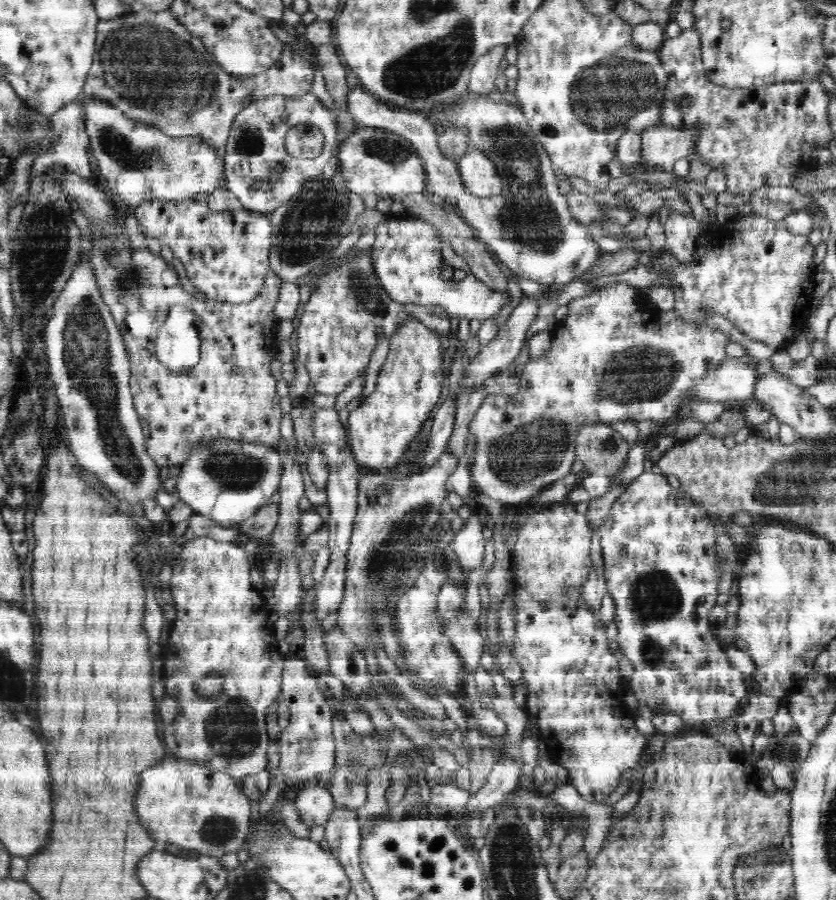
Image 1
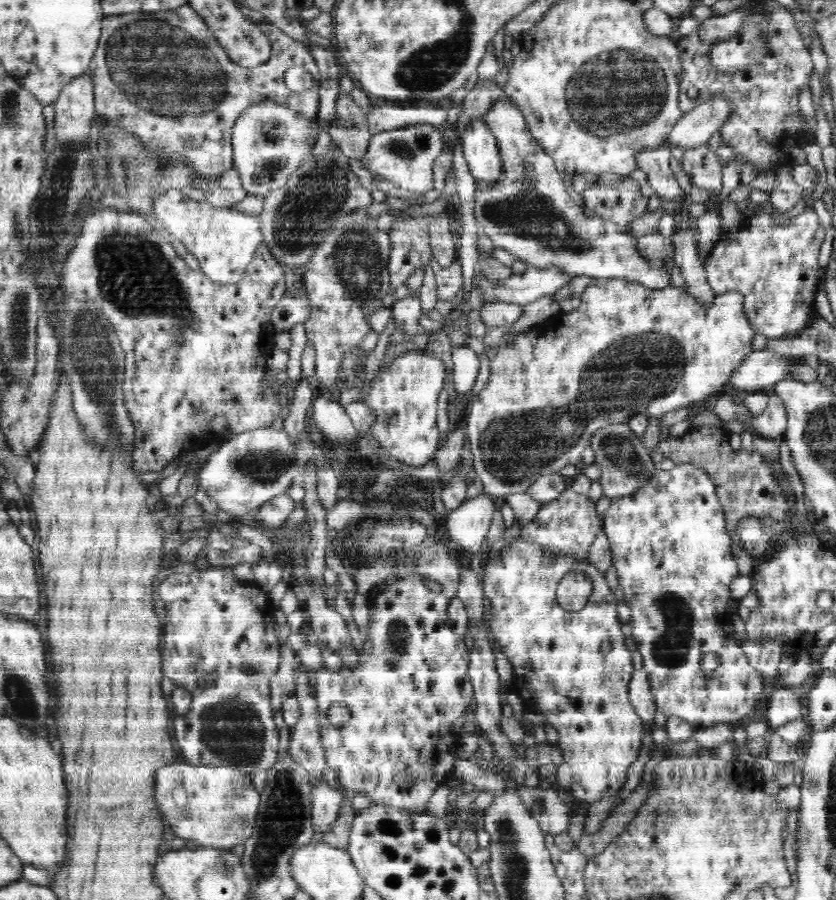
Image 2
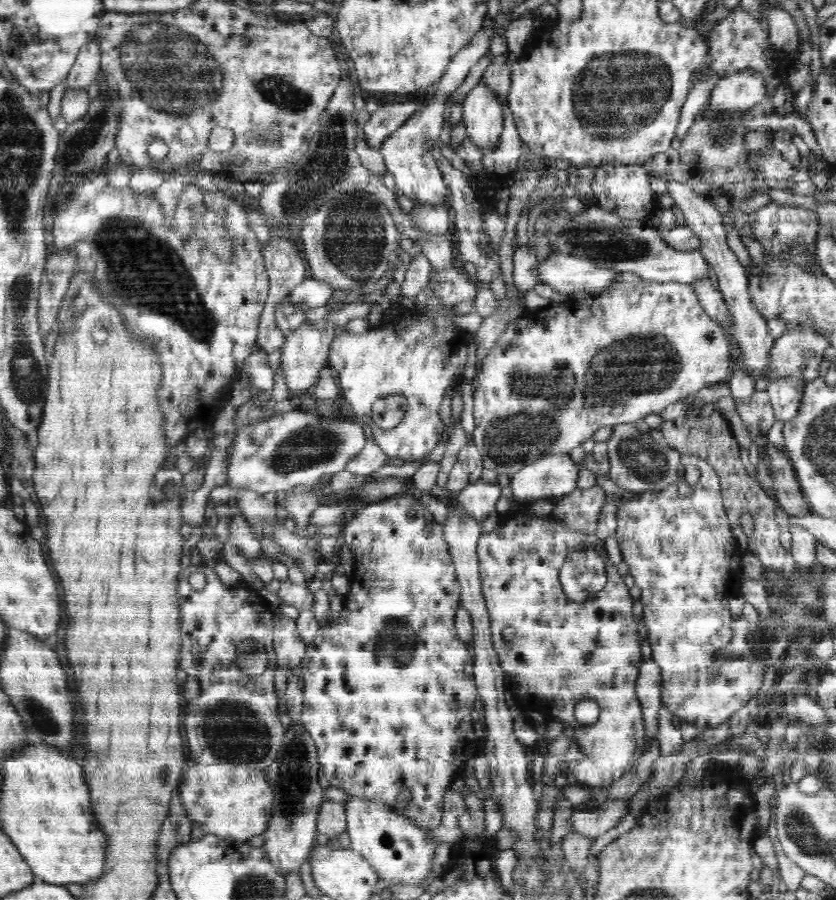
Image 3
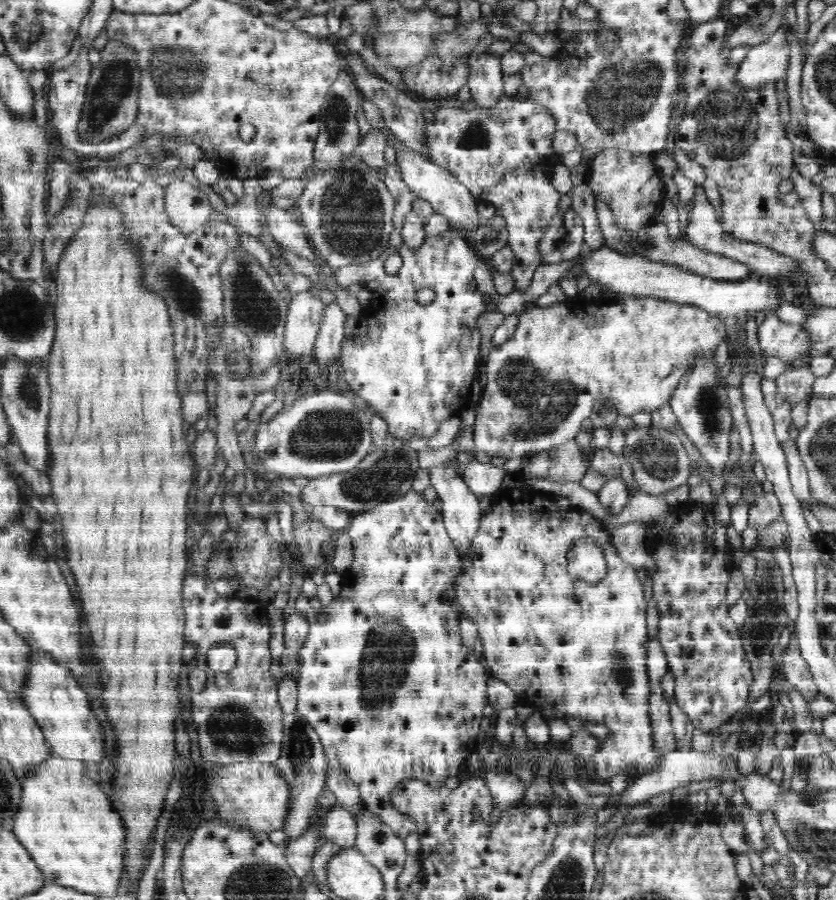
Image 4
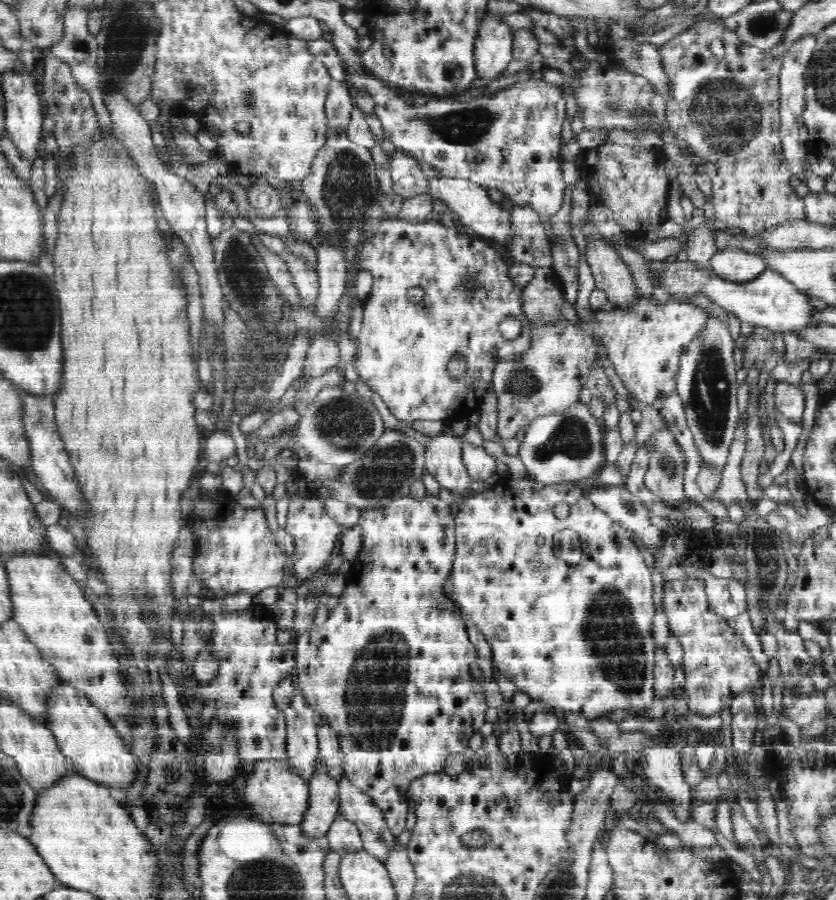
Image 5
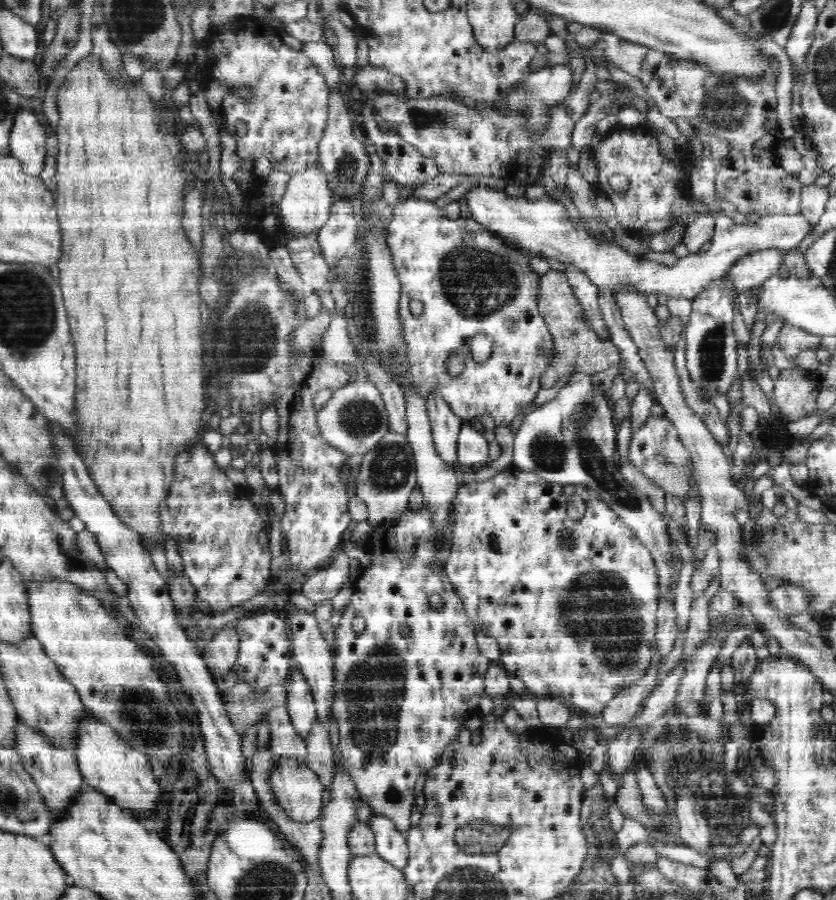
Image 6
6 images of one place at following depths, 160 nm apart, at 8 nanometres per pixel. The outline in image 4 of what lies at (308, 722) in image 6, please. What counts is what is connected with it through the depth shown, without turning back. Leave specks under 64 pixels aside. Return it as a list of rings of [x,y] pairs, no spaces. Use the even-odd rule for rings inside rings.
[[[296,713],[283,714],[283,747],[279,760],[275,763],[280,775],[290,784],[291,808],[286,823],[281,828],[287,836],[287,844],[298,840],[310,826],[312,816],[316,814],[318,796],[327,789],[326,772],[329,762],[324,755],[323,744],[312,726],[304,720],[304,716]]]

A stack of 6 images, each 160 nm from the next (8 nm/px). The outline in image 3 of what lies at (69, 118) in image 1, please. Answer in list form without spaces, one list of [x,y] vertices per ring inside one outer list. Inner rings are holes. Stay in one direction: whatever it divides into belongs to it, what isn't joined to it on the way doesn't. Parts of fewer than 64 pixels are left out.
[[[94,34],[94,40],[82,49],[76,56],[76,62],[67,74],[66,89],[71,90],[88,90],[92,82],[96,81],[96,74],[101,68],[101,52],[97,41],[97,34]]]

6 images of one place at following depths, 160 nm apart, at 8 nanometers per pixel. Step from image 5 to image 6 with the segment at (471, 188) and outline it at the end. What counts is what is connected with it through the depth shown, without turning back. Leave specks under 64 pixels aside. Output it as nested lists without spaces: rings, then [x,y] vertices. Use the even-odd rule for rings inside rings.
[[[476,187],[470,189],[465,197],[469,212],[472,212],[472,217],[476,222],[492,229],[505,240],[507,245],[529,251],[533,255],[572,263],[578,270],[584,272],[600,291],[634,288],[644,296],[664,294],[664,297],[668,296],[668,298],[694,300],[710,283],[726,276],[729,268],[738,259],[756,251],[766,250],[766,248],[790,251],[800,244],[815,227],[801,213],[767,215],[754,224],[735,224],[728,216],[717,212],[714,216],[715,231],[710,239],[710,248],[699,255],[696,252],[679,258],[677,263],[670,268],[664,264],[638,260],[632,254],[608,242],[596,244],[591,232],[585,230],[583,226],[574,228],[574,224],[568,222],[566,210],[562,208],[561,202],[547,195],[530,202],[525,195],[519,198],[488,187]]]

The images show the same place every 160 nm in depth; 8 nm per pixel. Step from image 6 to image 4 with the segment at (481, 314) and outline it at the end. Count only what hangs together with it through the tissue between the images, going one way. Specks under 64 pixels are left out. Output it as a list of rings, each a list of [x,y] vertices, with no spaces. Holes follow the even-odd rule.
[[[452,228],[445,233],[432,233],[429,236],[425,236],[424,241],[421,242],[417,247],[410,247],[410,245],[401,244],[400,248],[390,247],[389,244],[385,246],[385,249],[381,252],[380,256],[374,258],[374,260],[362,261],[361,264],[352,264],[352,266],[344,266],[332,274],[332,279],[336,285],[342,287],[342,289],[349,287],[352,284],[360,284],[360,282],[366,283],[367,290],[372,292],[372,298],[368,305],[366,305],[362,310],[359,317],[358,327],[356,331],[358,335],[350,339],[344,339],[342,341],[341,351],[339,352],[339,363],[342,365],[342,370],[344,371],[344,380],[348,382],[351,390],[360,399],[366,400],[368,404],[368,409],[371,413],[380,414],[380,417],[388,423],[388,436],[389,441],[392,439],[402,440],[403,442],[410,443],[410,437],[418,436],[418,438],[432,438],[432,435],[438,432],[438,428],[445,420],[451,417],[460,417],[461,412],[468,408],[468,405],[475,400],[474,388],[468,388],[468,392],[464,390],[468,384],[477,384],[477,368],[476,368],[476,358],[480,356],[480,334],[474,332],[476,328],[476,318],[480,314],[484,314],[484,310],[494,310],[492,303],[495,298],[500,297],[499,293],[494,294],[494,298],[489,298],[487,301],[484,300],[484,294],[492,294],[492,270],[488,268],[488,264],[480,258],[476,258],[476,252],[474,248],[470,248],[470,244],[460,238],[460,233],[458,230],[453,230]],[[395,252],[398,252],[398,256],[402,258],[402,266],[400,271],[395,276],[390,276],[386,273],[384,269],[384,264],[388,260],[388,256],[392,256]],[[422,288],[429,288],[435,292],[435,299],[428,305],[419,304],[416,301],[416,292]]]

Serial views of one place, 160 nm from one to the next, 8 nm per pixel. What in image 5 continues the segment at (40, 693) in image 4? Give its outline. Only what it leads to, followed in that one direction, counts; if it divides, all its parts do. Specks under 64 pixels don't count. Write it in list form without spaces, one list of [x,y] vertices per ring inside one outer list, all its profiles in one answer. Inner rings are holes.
[[[64,684],[52,700],[52,732],[58,741],[60,753],[66,757],[67,772],[70,775],[82,775],[98,784],[126,788],[136,776],[136,758],[130,754],[129,746],[124,746],[118,736],[115,725],[90,703],[80,691]]]

